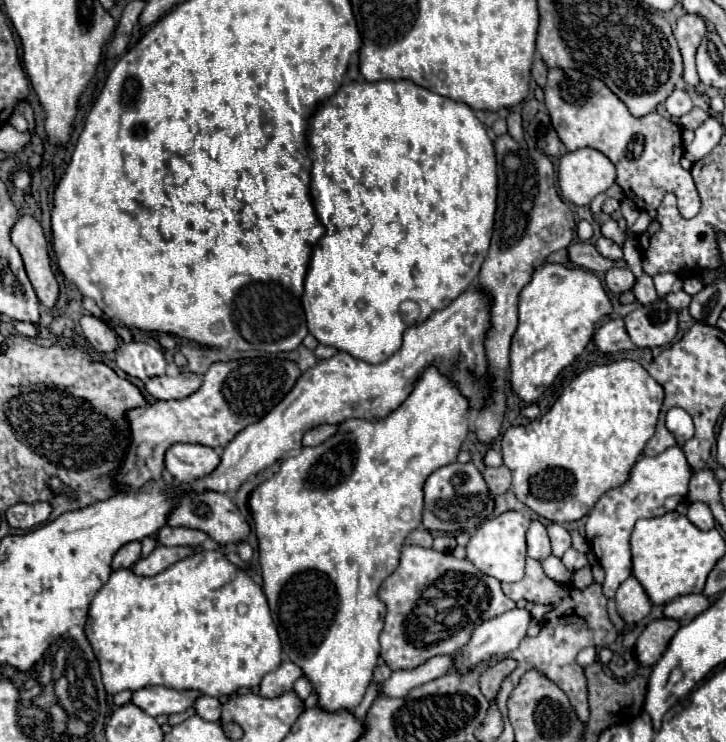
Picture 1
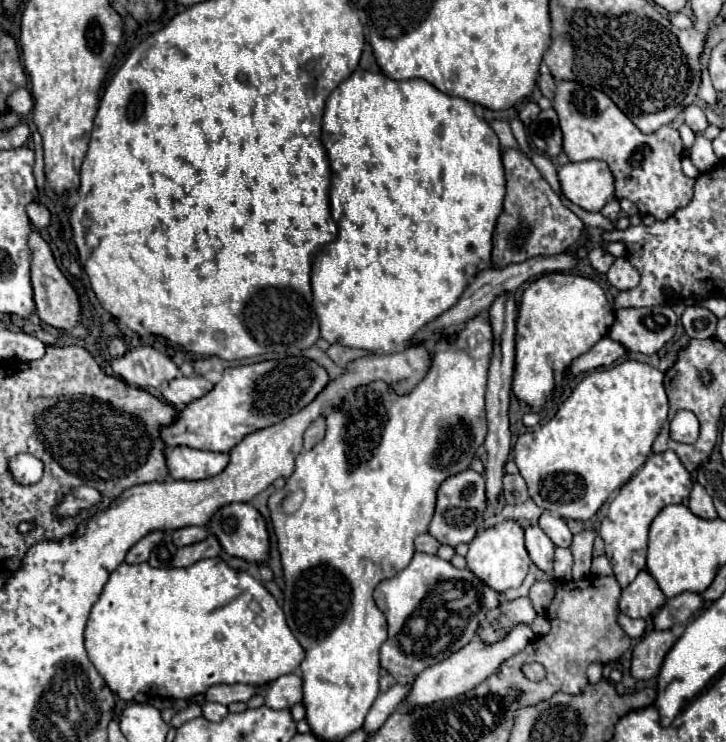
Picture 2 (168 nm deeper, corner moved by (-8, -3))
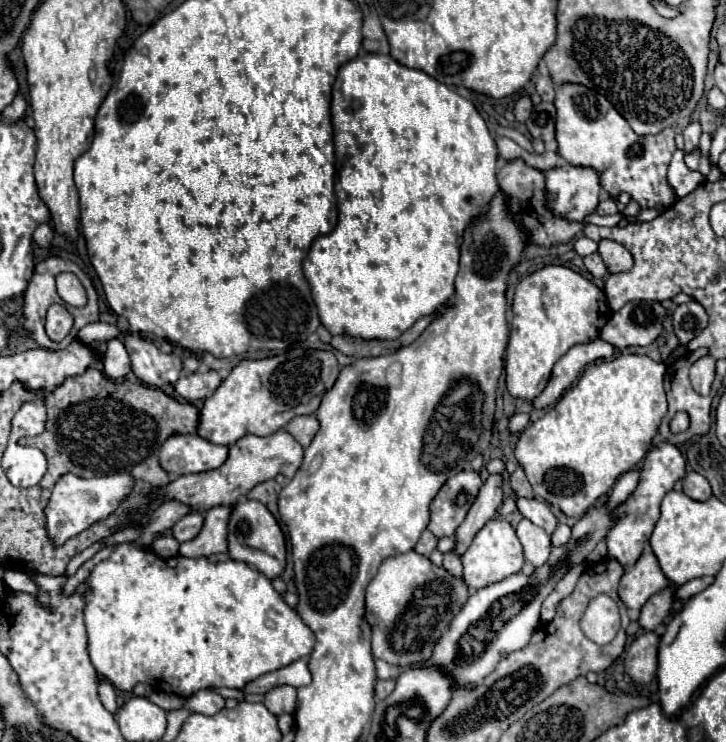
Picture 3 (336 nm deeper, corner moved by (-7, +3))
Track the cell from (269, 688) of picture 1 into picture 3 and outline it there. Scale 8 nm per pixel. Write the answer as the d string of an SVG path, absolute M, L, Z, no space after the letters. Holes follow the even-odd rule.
M280 685L278 689L272 689L270 693L266 693L264 705L274 715L294 713L294 709L296 709L296 687Z

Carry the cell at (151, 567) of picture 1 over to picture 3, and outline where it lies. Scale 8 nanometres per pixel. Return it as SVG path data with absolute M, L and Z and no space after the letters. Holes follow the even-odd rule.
M214 507L206 513L204 527L192 541L180 545L182 557L208 557L214 553L228 551L226 545L226 525L228 525L230 507Z

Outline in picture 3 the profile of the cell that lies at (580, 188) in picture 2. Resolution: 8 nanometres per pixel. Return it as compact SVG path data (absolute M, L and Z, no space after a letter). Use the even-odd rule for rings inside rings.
M562 165L546 173L548 201L556 217L582 221L594 213L600 197L600 177L592 167Z

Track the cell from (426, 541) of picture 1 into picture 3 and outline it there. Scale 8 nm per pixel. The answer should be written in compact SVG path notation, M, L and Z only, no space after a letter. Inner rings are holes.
M426 529L426 531L420 535L420 539L418 539L414 551L416 551L416 553L422 553L422 555L428 557L428 555L436 549L436 545L438 545L438 539L436 539L436 537Z

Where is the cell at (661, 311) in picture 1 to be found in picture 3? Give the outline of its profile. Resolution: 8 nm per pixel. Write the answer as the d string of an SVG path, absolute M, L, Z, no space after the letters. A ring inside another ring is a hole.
M628 301L618 309L600 331L600 339L614 347L650 345L662 333L666 309L658 301Z

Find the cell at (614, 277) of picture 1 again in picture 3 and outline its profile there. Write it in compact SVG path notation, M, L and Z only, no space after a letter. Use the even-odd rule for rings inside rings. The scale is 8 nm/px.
M600 241L598 243L598 253L600 257L604 259L606 267L608 267L608 273L616 275L616 273L626 273L632 269L634 261L632 261L632 255L626 247L614 243L614 241Z

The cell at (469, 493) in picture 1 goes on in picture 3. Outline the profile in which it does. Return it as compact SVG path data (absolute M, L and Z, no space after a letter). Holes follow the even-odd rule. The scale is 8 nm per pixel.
M464 469L452 475L430 505L428 529L436 537L454 537L458 525L470 511L480 485L482 479L474 469Z

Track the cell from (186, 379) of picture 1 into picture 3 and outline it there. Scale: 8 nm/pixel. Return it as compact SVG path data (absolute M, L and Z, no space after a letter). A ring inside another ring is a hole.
M200 369L192 375L182 375L176 385L174 385L174 395L184 397L190 403L202 401L208 395L212 395L216 391L216 387L220 385L222 377L216 371L210 369Z

